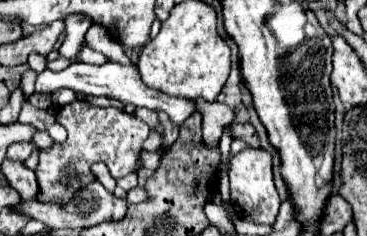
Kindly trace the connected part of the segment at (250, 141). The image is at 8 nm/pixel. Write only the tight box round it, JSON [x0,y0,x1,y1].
[230,124,260,146]

